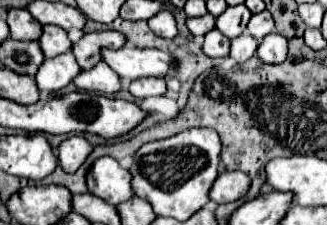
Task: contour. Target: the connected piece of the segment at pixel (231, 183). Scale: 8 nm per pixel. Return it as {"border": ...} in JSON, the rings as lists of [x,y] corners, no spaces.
{"border":[[[222,170],[218,174],[218,180],[214,180],[210,188],[210,198],[218,204],[232,202],[242,196],[246,196],[250,186],[250,178],[244,172],[238,170]]]}

